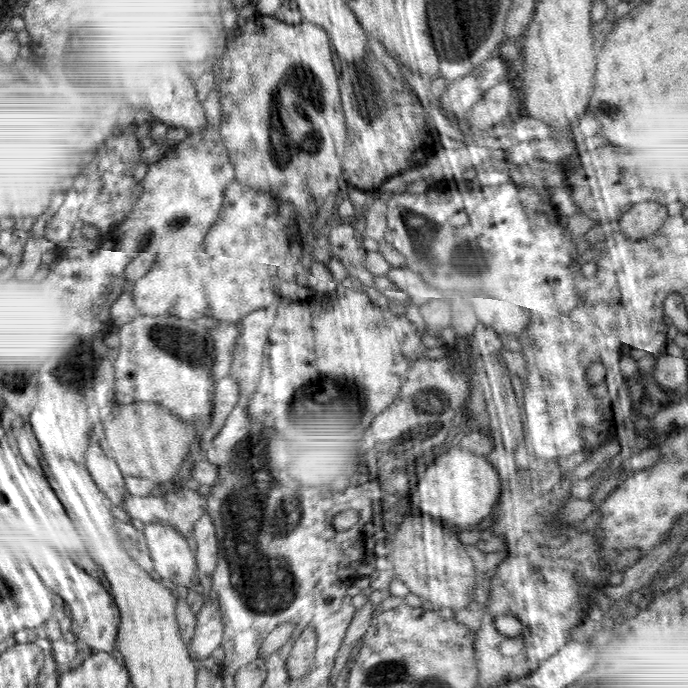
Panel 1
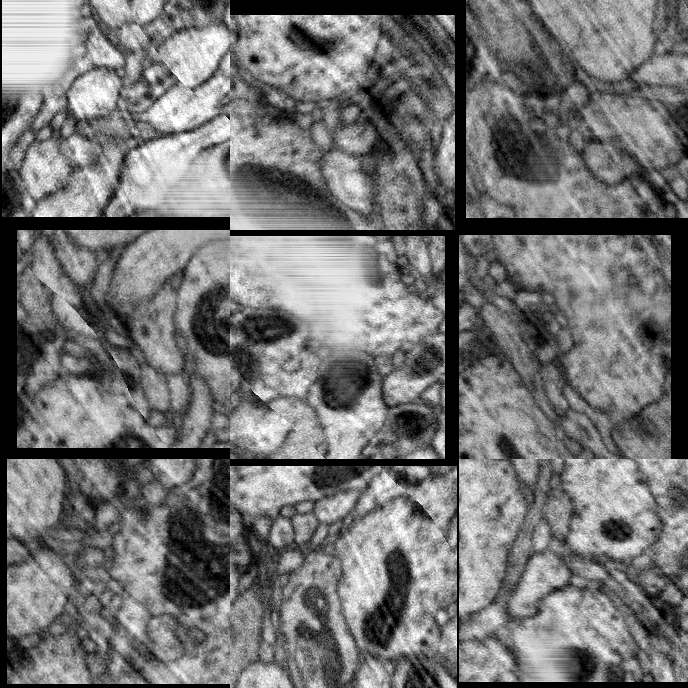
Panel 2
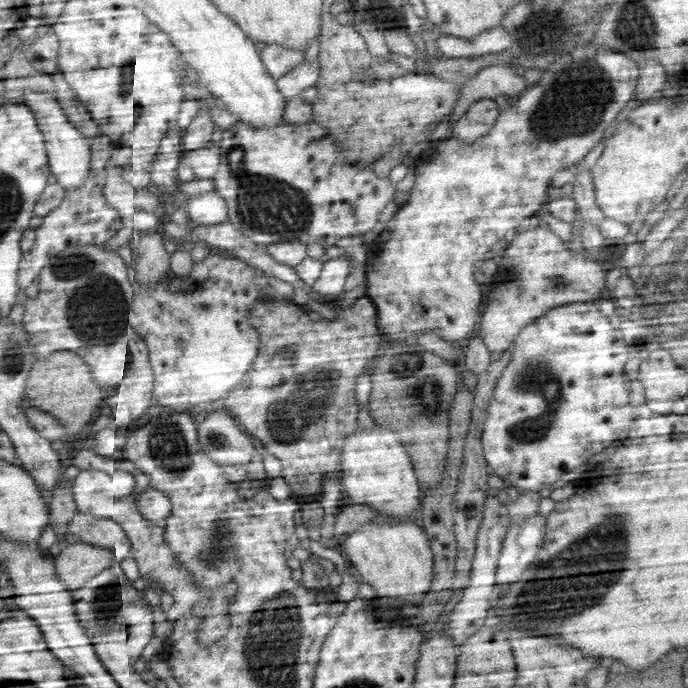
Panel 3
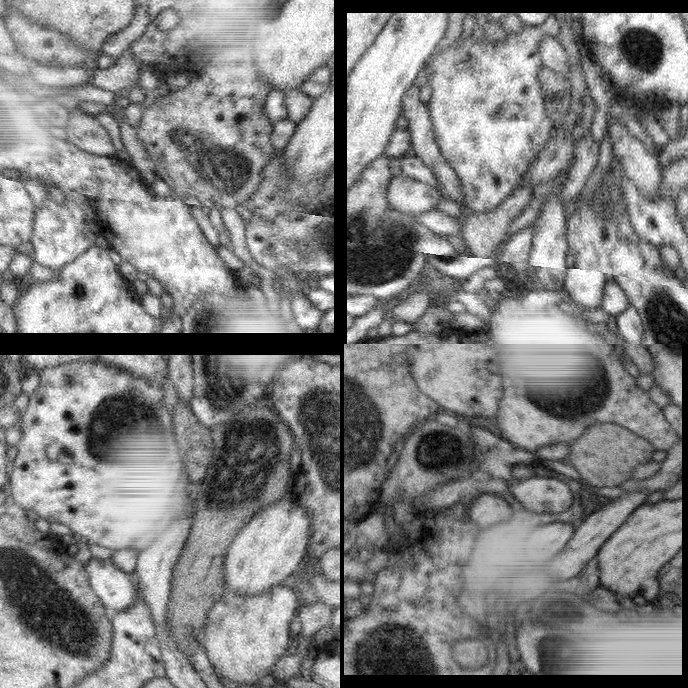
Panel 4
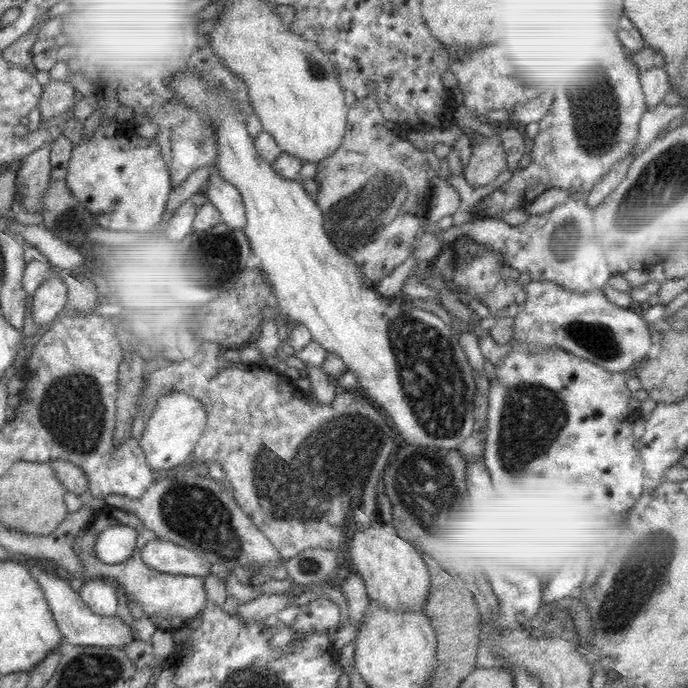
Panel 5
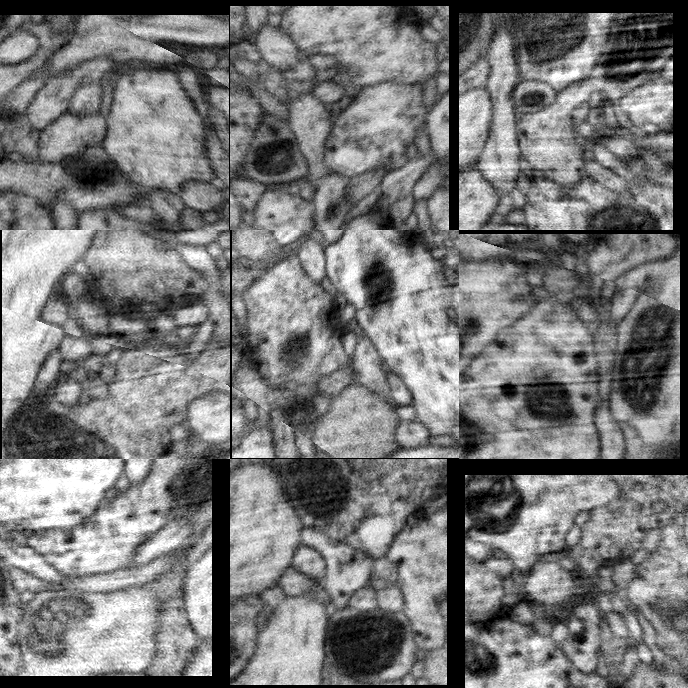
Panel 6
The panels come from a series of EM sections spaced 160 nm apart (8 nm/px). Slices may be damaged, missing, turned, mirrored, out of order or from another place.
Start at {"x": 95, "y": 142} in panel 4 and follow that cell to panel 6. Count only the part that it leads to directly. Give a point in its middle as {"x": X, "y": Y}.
{"x": 549, "y": 584}

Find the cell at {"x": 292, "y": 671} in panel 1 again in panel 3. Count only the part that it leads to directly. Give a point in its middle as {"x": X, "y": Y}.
{"x": 156, "y": 560}

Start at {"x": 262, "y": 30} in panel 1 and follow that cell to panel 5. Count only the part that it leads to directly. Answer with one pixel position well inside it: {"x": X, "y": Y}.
{"x": 124, "y": 180}

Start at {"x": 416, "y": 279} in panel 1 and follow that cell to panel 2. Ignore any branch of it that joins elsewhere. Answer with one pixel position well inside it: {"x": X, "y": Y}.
{"x": 329, "y": 510}

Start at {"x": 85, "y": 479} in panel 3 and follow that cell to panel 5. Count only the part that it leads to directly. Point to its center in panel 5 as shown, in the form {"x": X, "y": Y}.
{"x": 100, "y": 597}

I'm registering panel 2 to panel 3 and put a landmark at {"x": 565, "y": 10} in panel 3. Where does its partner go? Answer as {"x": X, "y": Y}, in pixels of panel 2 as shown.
{"x": 518, "y": 30}

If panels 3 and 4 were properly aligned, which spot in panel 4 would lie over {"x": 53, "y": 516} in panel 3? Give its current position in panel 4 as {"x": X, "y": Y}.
{"x": 601, "y": 554}

